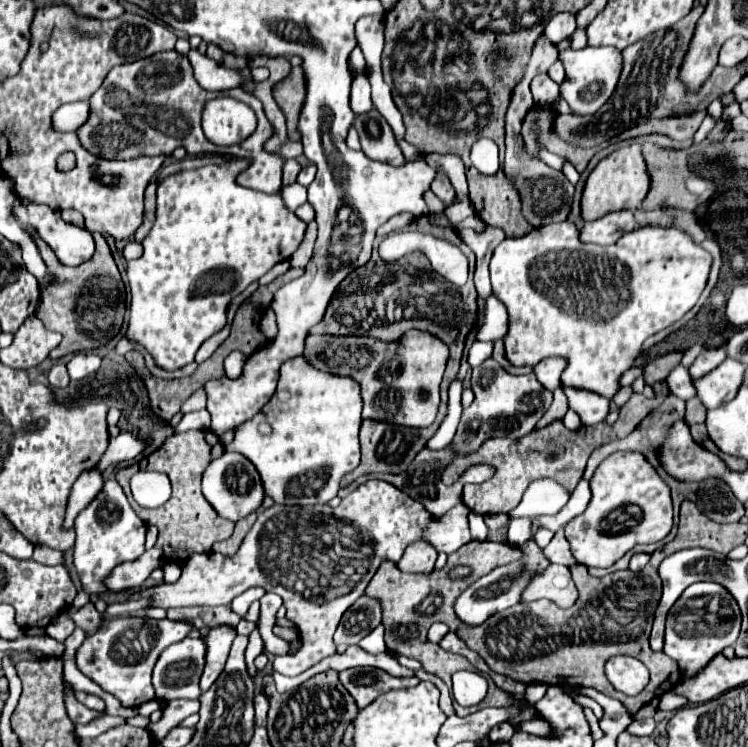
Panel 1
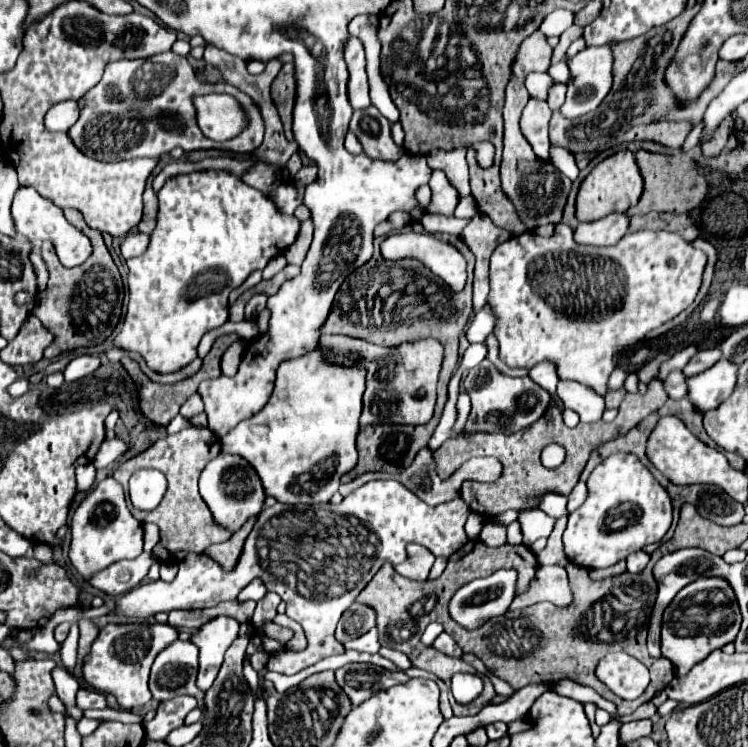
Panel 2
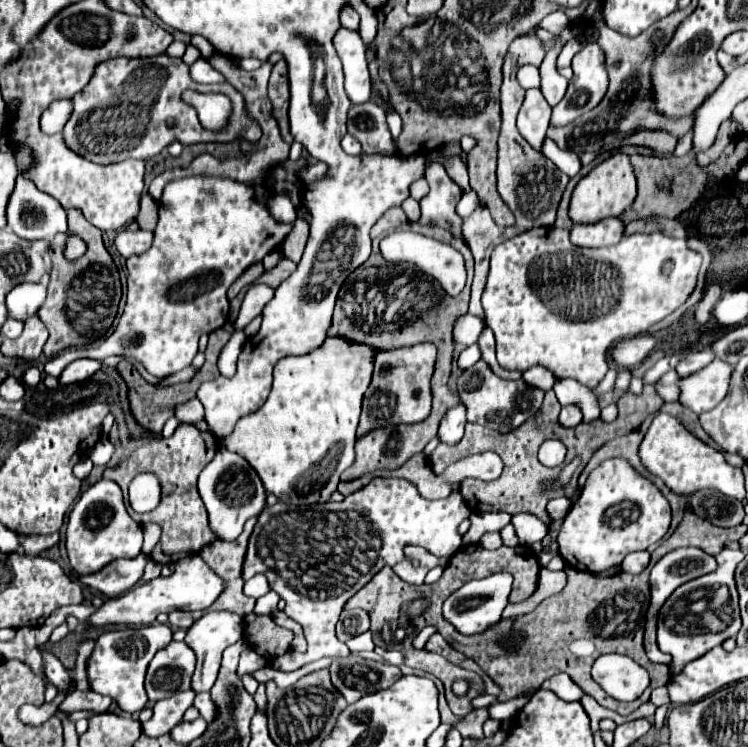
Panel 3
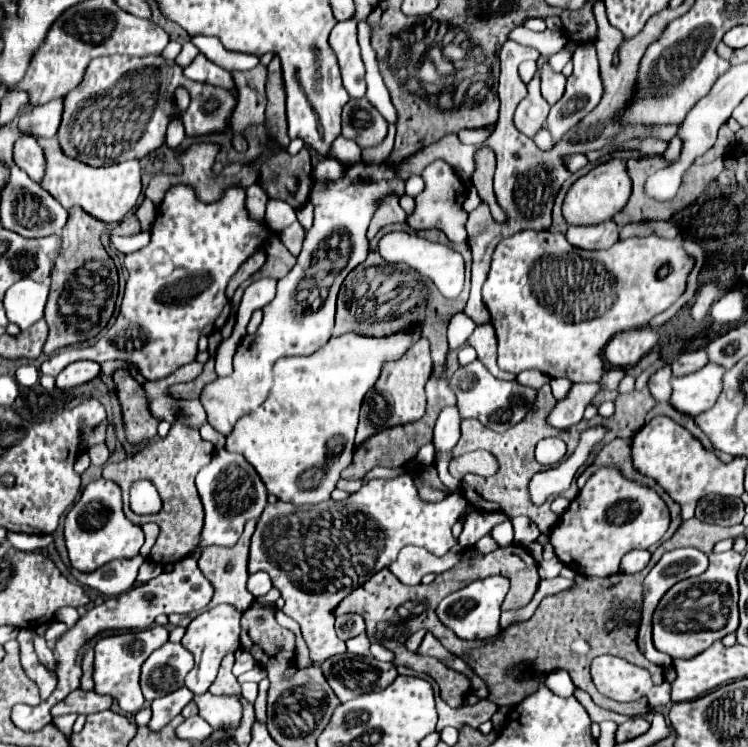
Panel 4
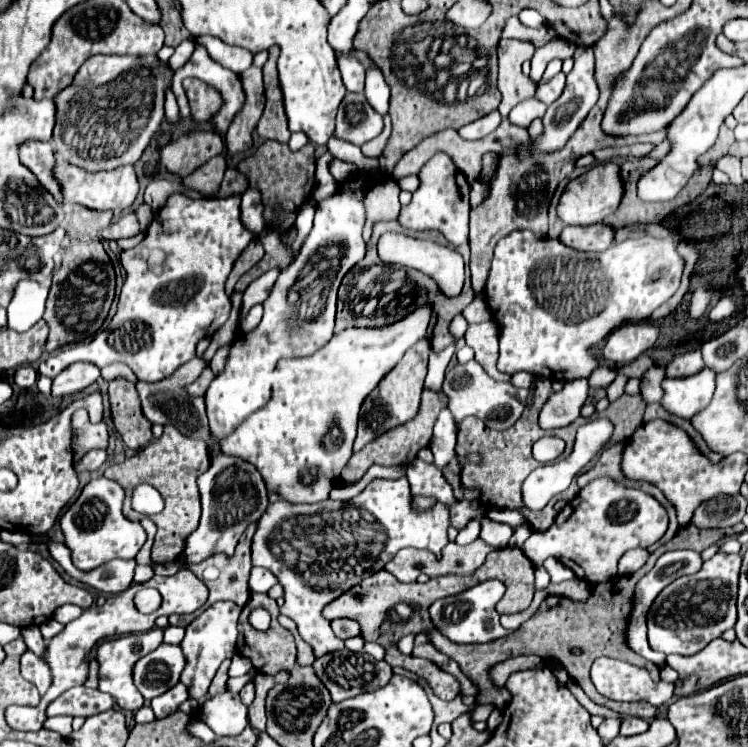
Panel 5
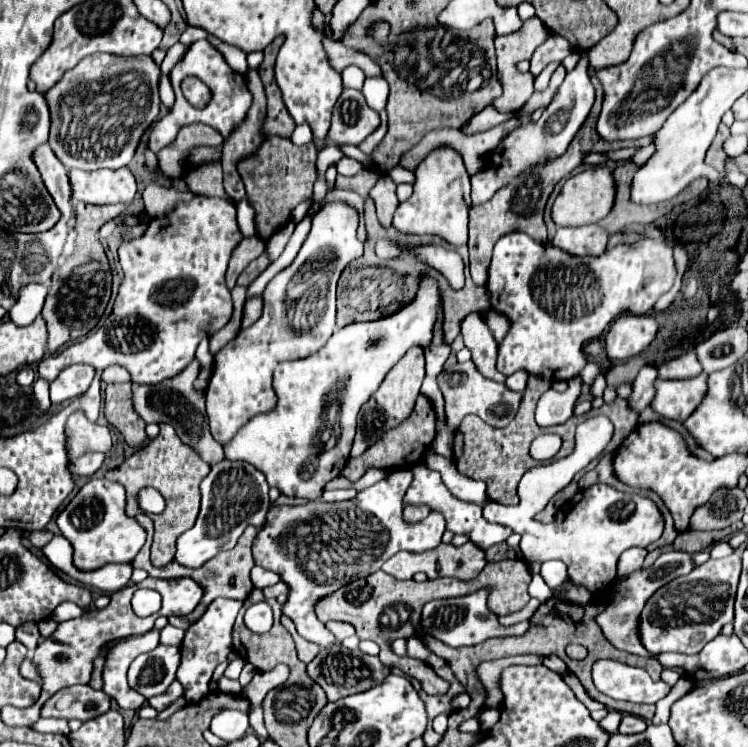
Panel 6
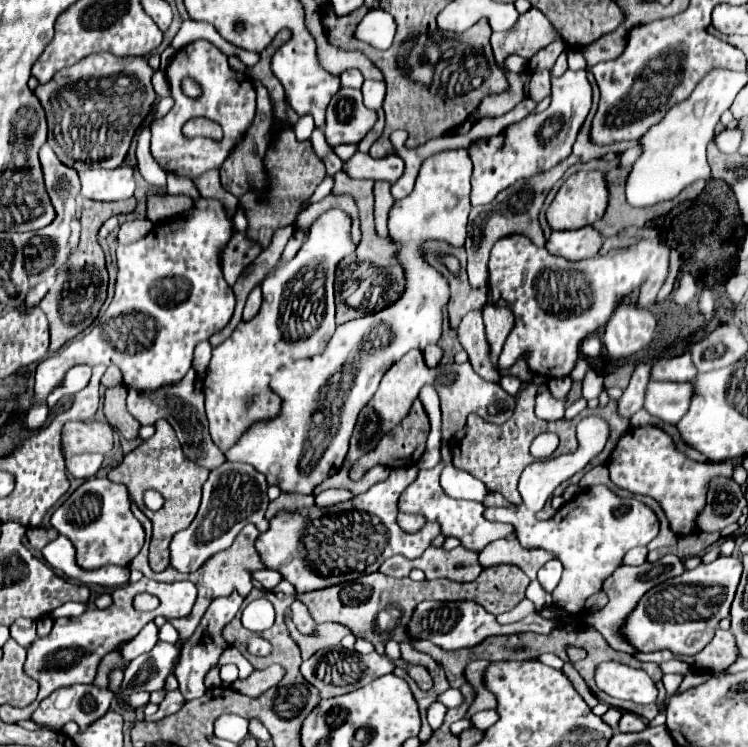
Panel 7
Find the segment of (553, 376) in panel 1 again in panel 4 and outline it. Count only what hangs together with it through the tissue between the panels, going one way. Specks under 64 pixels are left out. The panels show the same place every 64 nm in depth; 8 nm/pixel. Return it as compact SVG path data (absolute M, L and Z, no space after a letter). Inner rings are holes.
M526 370L526 372L520 372L516 376L516 380L522 384L522 386L528 386L528 388L540 388L542 384L550 382L550 376L544 376L542 372L538 370Z

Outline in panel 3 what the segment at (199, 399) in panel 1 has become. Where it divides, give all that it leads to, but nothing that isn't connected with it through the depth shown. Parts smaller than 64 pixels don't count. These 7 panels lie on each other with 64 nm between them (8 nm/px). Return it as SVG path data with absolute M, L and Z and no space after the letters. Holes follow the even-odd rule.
M192 398L184 404L176 404L174 406L174 416L180 422L200 422L200 420L204 420L204 408L202 408L198 398Z

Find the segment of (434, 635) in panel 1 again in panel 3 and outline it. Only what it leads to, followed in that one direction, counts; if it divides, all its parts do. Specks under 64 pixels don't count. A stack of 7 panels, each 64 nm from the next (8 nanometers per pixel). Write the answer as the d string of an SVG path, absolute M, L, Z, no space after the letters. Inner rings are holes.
M426 626L423 628L417 636L413 639L413 646L417 649L424 648L428 639L437 632L437 629L433 626Z

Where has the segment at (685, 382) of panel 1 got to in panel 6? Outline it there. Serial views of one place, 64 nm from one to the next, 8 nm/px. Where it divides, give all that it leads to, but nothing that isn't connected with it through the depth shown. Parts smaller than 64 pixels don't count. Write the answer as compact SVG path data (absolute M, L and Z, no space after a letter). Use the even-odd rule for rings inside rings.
M648 364L648 366L640 368L638 376L632 382L632 394L628 396L630 410L642 412L650 404L650 400L654 396L654 380L656 380L656 376L658 374L656 374L656 368L654 366Z

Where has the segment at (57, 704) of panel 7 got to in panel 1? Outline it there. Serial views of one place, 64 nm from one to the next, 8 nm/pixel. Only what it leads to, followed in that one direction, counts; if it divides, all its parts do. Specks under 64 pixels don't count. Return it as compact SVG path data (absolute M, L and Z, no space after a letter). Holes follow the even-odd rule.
M76 692L76 698L78 698L84 706L88 706L88 708L98 710L98 712L104 712L104 700L102 700L102 698L98 698L98 696L94 696L94 694L86 694L86 692Z

